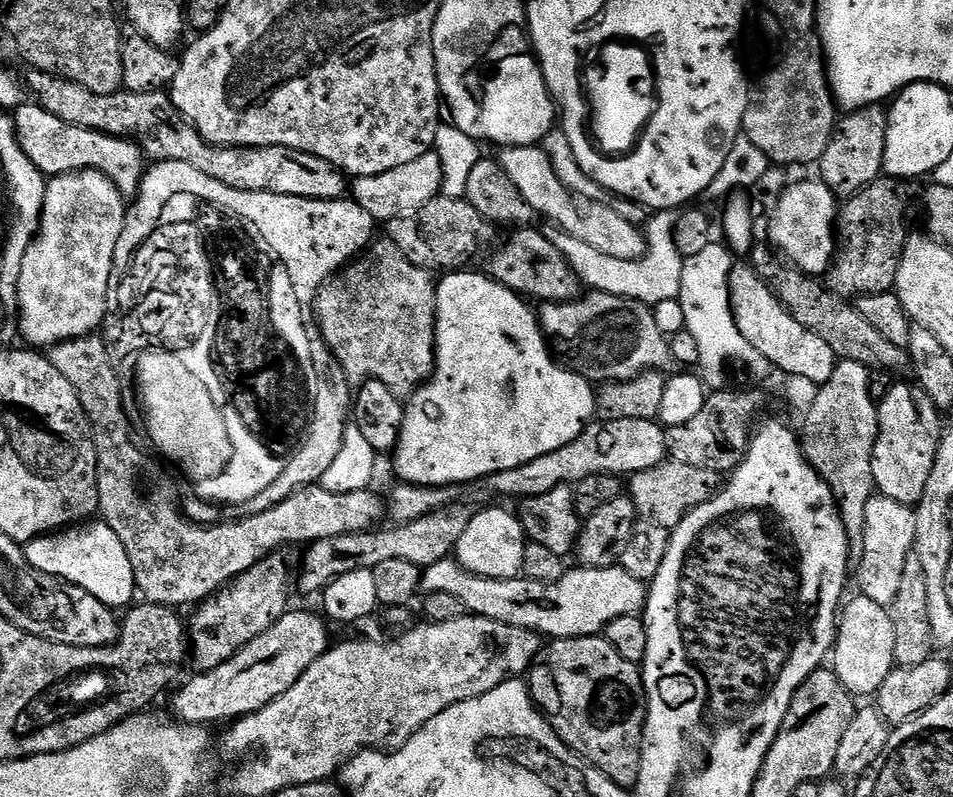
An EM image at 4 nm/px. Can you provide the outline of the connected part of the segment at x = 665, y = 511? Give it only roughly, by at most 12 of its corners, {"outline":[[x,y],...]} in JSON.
{"outline":[[671,458],[627,481],[643,523],[669,530],[722,487]]}

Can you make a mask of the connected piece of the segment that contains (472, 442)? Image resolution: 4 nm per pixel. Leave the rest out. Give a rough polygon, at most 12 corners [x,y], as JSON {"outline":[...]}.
{"outline":[[483,271],[436,286],[397,477],[464,486],[574,442],[596,388]]}

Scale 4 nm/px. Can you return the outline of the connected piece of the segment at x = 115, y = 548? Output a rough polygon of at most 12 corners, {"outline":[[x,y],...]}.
{"outline":[[108,524],[23,545],[32,568],[127,609],[130,558]]}

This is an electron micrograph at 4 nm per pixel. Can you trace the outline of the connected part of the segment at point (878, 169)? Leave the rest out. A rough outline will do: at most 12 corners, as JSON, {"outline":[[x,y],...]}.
{"outline":[[883,107],[835,121],[818,163],[831,192],[881,179]]}

